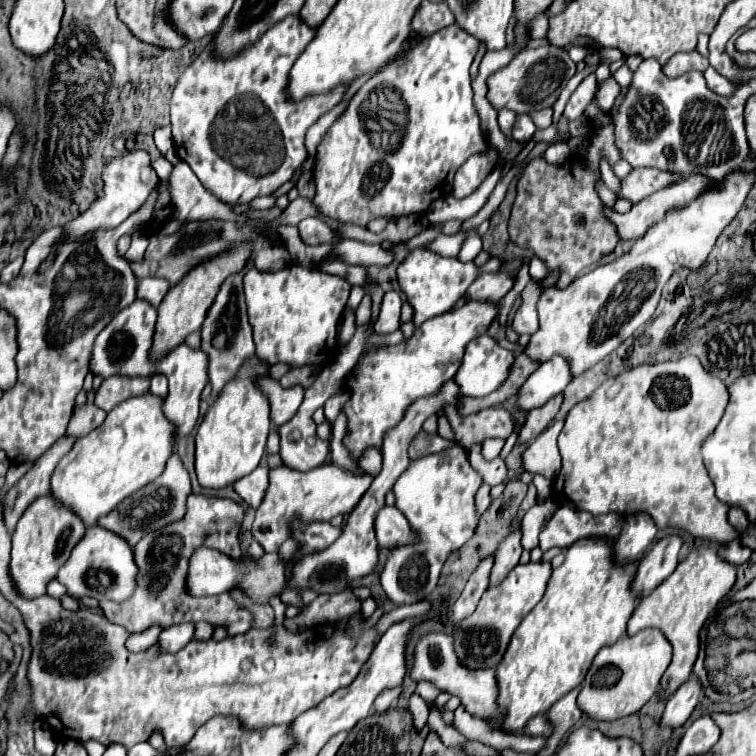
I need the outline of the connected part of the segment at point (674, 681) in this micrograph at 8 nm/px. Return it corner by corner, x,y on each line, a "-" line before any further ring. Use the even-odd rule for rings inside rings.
718,544
692,550
678,564
678,568
654,590
654,594
648,594
640,600
640,604
628,620
628,636
634,636
644,628
658,628
674,648
672,664
660,680
660,698
668,698
670,694
674,694
674,690
678,690
678,686
682,686
690,678
692,666
700,650
700,630
708,614
716,610
718,602
728,594
728,590
736,582
736,566
720,560
716,556
716,550

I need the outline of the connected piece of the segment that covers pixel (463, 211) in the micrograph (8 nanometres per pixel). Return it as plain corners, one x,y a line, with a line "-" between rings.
500,160
494,166
494,170
486,176
486,180
470,196
466,196
464,200
456,200
452,196
444,196
442,200
436,200
426,214
427,220
430,223
439,225
449,220
466,220
472,214
476,214
486,204
490,192
498,184
504,166
506,166
506,160

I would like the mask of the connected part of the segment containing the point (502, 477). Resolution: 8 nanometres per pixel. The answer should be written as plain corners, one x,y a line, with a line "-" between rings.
475,444
465,450
471,466
480,474
484,483
493,487
513,480
513,478
506,479
508,470
505,462
500,457
493,461
484,460
480,453
480,447
480,444

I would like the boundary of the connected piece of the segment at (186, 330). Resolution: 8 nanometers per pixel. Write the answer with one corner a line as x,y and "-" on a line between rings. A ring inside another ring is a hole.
246,244
246,246
240,246
238,250
220,254
218,258
210,258
210,260
198,264
194,270
190,270
190,274
186,274
186,278
182,282
178,282
178,286
168,290
168,294
164,296
164,300
158,306
158,322
156,322
154,342
150,348
150,360
152,362
160,362
170,350
178,348
178,344
182,344
188,334
196,332
202,326
206,310
210,308
210,304
214,300
218,286
222,284
222,280
228,274
244,268
246,260
250,258
250,250
252,250
252,244

